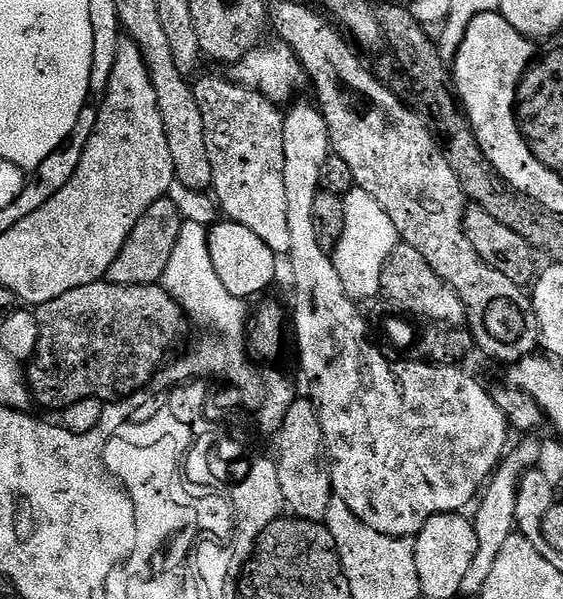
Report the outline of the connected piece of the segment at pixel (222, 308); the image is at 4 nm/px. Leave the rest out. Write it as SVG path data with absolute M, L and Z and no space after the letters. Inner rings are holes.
M183 221L180 237L177 240L175 250L172 251L168 267L165 268L165 275L161 279L161 284L166 293L172 295L181 304L182 309L187 312L189 320L193 324L196 322L204 330L211 333L211 337L202 338L200 343L196 344L191 353L184 359L180 359L174 364L171 362L165 368L164 379L168 382L186 383L202 380L203 377L209 375L225 377L226 369L230 368L234 361L232 357L226 357L220 351L234 351L238 347L238 338L242 340L247 338L250 307L247 307L249 304L243 298L232 295L220 280L218 273L216 273L216 267L214 267L214 261L212 261L209 228L207 226L200 223L192 223L191 221Z

